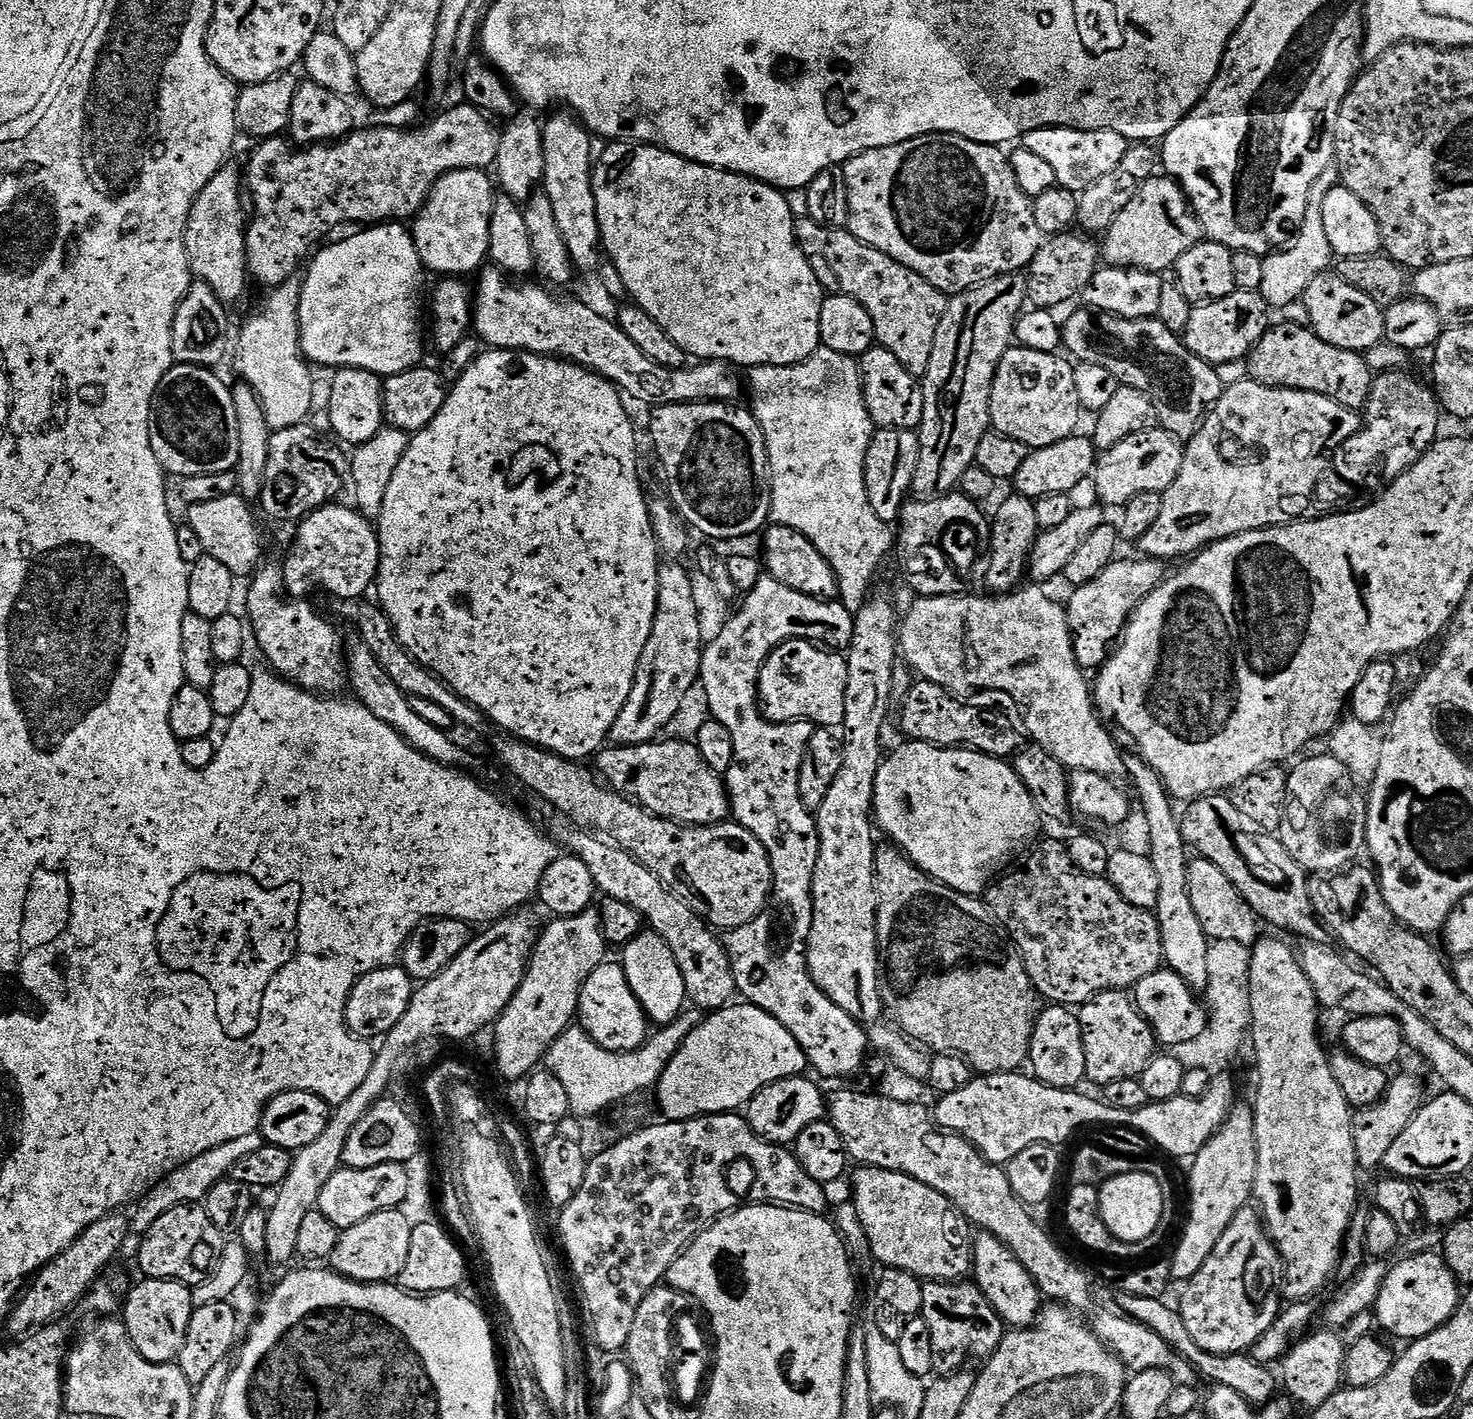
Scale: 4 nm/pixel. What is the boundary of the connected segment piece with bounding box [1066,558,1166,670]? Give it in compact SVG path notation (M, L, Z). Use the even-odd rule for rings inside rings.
M1139 559L1113 560L1106 566L1106 570L1102 570L1090 582L1079 585L1073 591L1076 593L1066 600L1068 624L1072 627L1072 645L1081 668L1099 669L1100 665L1108 659L1110 649L1121 639L1124 626L1132 615L1132 611L1140 604L1142 598L1157 588L1164 579L1166 569L1159 559Z

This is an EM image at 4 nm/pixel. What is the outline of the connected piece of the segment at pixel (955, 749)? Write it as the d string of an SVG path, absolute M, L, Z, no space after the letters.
M923 740L904 742L901 748L894 749L889 756L887 753L887 755L881 759L880 766L876 770L876 780L872 783L870 812L874 817L875 827L879 829L879 831L881 828L881 830L892 839L889 841L891 841L895 847L899 848L913 864L917 864L927 876L933 876L938 883L945 884L948 888L953 888L955 892L961 892L967 896L974 897L979 897L984 889L992 883L998 872L996 867L998 867L1011 852L1017 851L1016 853L1019 853L1021 849L1029 843L1027 840L1031 838L1032 831L1036 828L1036 820L1038 821L1034 798L1030 794L1030 790L1026 790L1022 778L1018 778L1015 767L1013 767L1007 759L998 756L988 756L984 752L974 752L972 749L963 746L925 744Z

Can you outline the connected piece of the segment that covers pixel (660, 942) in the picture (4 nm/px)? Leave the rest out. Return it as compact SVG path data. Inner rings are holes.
M646 930L623 945L622 952L624 952L622 967L626 974L626 982L630 982L630 990L634 990L634 998L638 998L644 1015L653 1025L671 1024L681 1012L685 1011L688 995L684 983L680 980L678 962L674 962L670 946L666 946L663 938L655 932Z

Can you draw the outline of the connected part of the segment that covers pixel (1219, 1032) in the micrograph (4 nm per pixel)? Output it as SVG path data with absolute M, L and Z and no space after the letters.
M1211 939L1206 954L1208 982L1204 1004L1208 1009L1207 1027L1202 1035L1186 1042L1176 1043L1170 1054L1178 1059L1185 1070L1206 1069L1211 1074L1223 1073L1230 1058L1237 1054L1251 1027L1249 1014L1249 958L1251 949L1230 939Z

